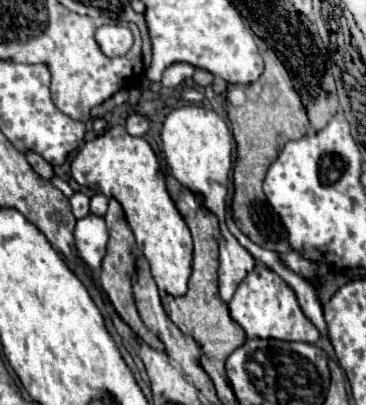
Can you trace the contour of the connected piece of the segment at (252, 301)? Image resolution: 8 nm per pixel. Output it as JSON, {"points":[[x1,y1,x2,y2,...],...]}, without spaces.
{"points":[[256,269,252,271,236,289,234,299,228,303,232,319,246,331,246,335,260,339,280,339,280,341,304,341,316,343,320,331,304,317,294,291,272,271]]}

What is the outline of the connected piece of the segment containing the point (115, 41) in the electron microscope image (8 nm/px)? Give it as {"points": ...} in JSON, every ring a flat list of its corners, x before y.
{"points":[[104,25,96,31,96,41,104,55,120,57,132,47,132,31,120,25]]}

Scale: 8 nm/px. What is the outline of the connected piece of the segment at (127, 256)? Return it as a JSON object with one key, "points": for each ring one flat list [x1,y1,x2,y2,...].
{"points":[[110,199,108,205,108,213,106,213,106,225,108,225,108,233,110,233,110,241,108,241,108,249,106,249,106,257,102,261,102,273,100,273,100,285,106,291,108,299,112,301,114,309,118,311,118,315,132,327,132,331,142,337,150,347,164,351,164,345,158,337,154,337,148,327,142,323,142,319,138,317,136,305,134,305,134,297,132,297,132,273,134,273,134,257,132,257,132,249,134,249,134,233,126,223,122,205,116,199]]}

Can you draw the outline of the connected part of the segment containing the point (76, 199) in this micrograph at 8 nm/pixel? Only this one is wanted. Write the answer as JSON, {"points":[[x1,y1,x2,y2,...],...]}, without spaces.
{"points":[[76,191,76,193,70,197,72,213,74,213,74,217,76,217,76,219,82,219,82,217,86,217,86,215,90,213,88,203,90,203,88,195,84,195,84,193,80,193,80,191]]}

